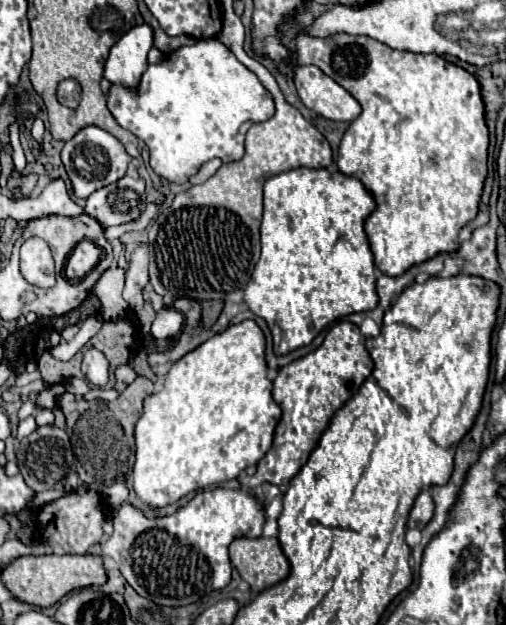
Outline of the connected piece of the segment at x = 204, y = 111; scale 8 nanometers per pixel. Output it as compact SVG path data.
M218 38L178 48L170 58L148 66L140 88L134 92L112 84L108 108L122 128L146 142L152 170L176 184L186 182L212 158L240 160L244 134L252 122L264 122L274 114L270 92Z

